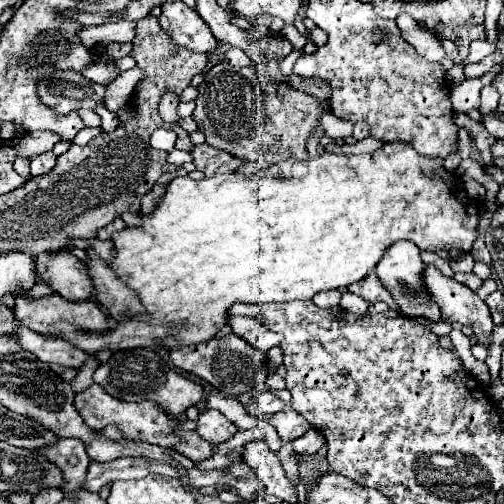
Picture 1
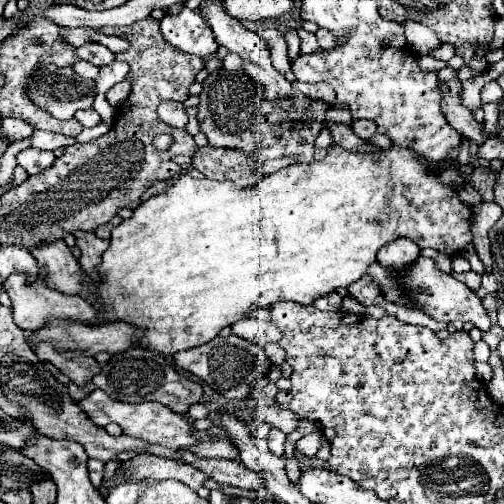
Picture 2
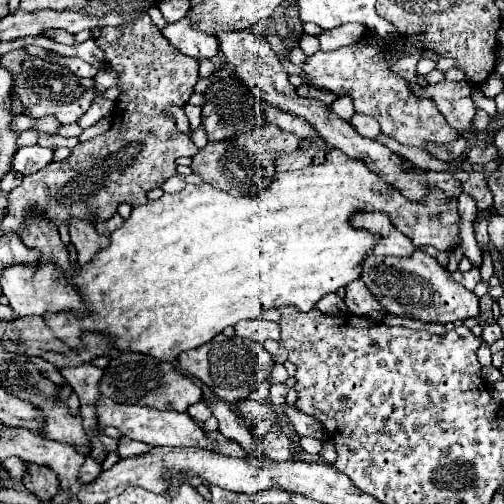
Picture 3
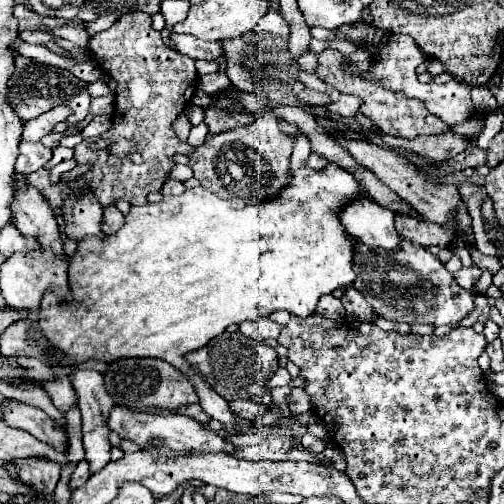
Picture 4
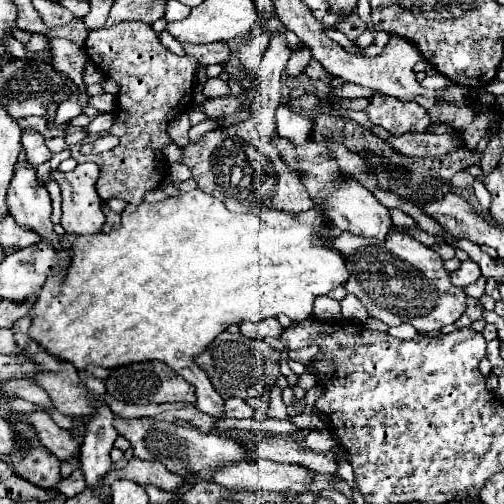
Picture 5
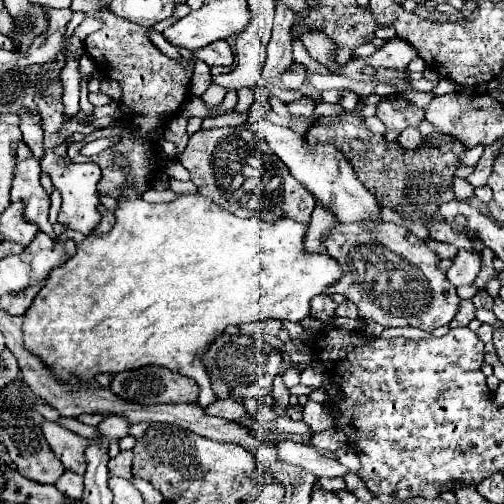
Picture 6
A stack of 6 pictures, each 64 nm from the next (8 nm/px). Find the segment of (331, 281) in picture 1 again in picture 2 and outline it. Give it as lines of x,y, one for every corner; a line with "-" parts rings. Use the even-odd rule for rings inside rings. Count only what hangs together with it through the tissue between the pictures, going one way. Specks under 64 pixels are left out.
392,144
388,150
380,154
352,154
340,146
334,146
328,150
328,154
322,160
316,160
310,164
292,164
274,174
266,174
260,180
260,184
254,188
240,188
232,184
232,180
208,180
208,178
194,180
190,176
180,176
166,192
142,202
134,210
132,218
124,220
120,226
112,230
110,246
102,254
102,264
98,268
100,274
106,276
106,280
104,284
96,286
94,294
100,300
100,304
104,306
106,320
112,320
112,322
124,320
124,322
144,328
144,334
140,336
140,342
136,342
136,346
148,346
156,354
174,354
180,350
188,350
192,346
206,344
208,340
218,336
222,328
232,326
252,308
268,308
272,302
280,302
280,300
312,304
314,298
318,296
350,286
352,282
360,280
366,274
370,264
376,262
378,248
384,244
390,244
396,238
410,238
420,248
434,248
440,254
446,254
452,258
458,252
466,250
468,244
472,244
470,226
472,226
472,208
464,208
464,202
460,202
458,190
442,184
440,168
420,162
418,154
412,152
410,148

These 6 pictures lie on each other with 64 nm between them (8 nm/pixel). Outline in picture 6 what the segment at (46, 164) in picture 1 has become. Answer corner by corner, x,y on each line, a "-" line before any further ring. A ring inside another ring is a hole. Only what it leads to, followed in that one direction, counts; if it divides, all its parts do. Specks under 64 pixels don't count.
18,112
18,116
22,118
20,122
20,130
24,136
24,144
32,150
36,160
44,158
44,132
40,128
40,116
32,114
32,112

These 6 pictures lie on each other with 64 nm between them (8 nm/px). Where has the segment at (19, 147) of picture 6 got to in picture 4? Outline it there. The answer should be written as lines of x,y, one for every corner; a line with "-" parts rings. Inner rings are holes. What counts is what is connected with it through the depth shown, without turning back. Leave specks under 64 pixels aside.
14,174
14,178
18,186
16,192
20,192
18,196
14,196
12,202
12,216
16,220
16,228
22,232
22,236
38,240
38,244
44,250
50,248
58,256
64,256
64,248
52,208
36,188
24,188
22,174

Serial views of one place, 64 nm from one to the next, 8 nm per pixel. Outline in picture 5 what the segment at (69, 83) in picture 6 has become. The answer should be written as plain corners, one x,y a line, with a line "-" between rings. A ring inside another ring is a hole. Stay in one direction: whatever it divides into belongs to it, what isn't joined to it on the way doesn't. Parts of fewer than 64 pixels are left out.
72,94
66,102
62,102
62,104
58,106
56,120
52,120
52,124
46,124
46,128
58,128
60,124
76,118
80,112
82,112
82,110
80,110
80,106
78,106
78,100
76,100
76,96

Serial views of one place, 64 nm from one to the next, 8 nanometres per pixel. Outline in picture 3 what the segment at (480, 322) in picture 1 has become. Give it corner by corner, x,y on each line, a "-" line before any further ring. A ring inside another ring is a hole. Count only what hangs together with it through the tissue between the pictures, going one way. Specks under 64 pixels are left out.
416,250
410,258
378,258
370,254
364,260
360,278
366,282
370,292
382,302
382,306
398,316
412,316
416,320
436,324
448,324
480,316
480,304
476,294
456,282
446,268
442,268
434,258
426,256
422,250

